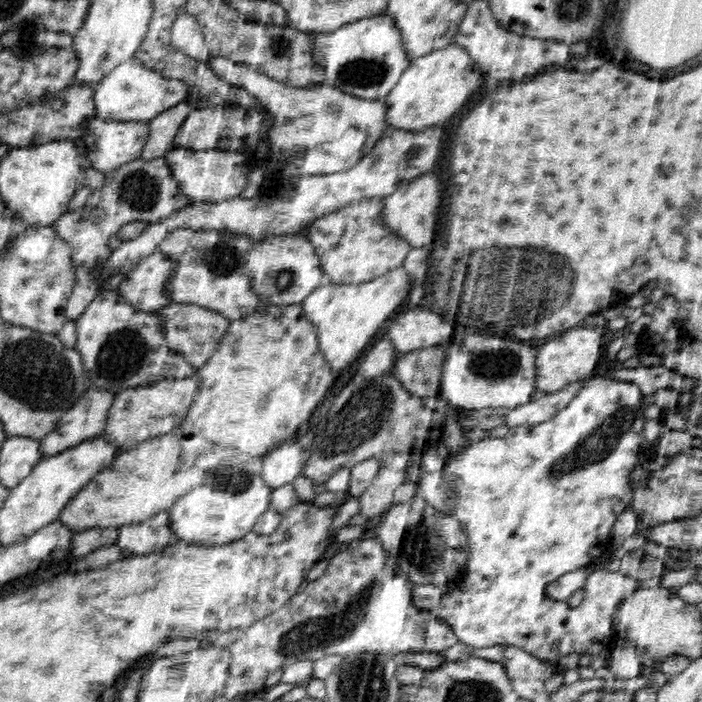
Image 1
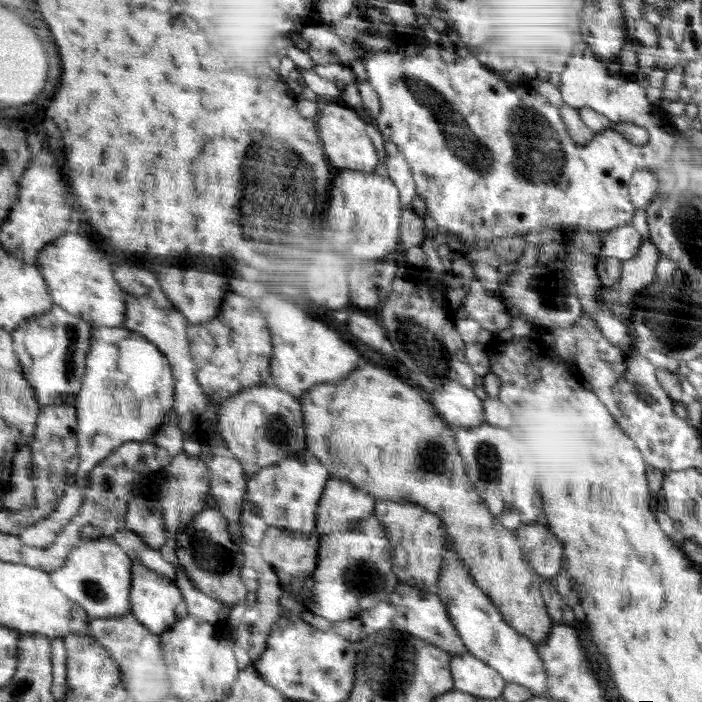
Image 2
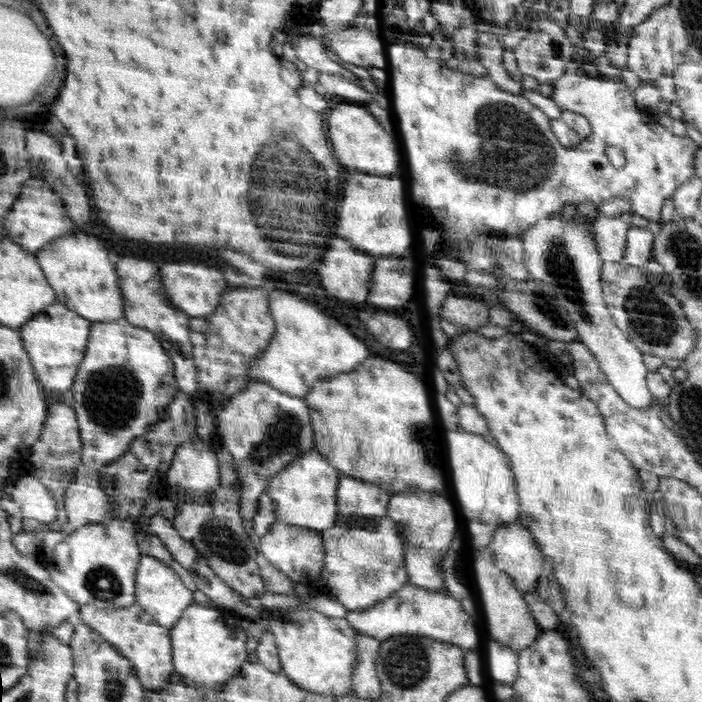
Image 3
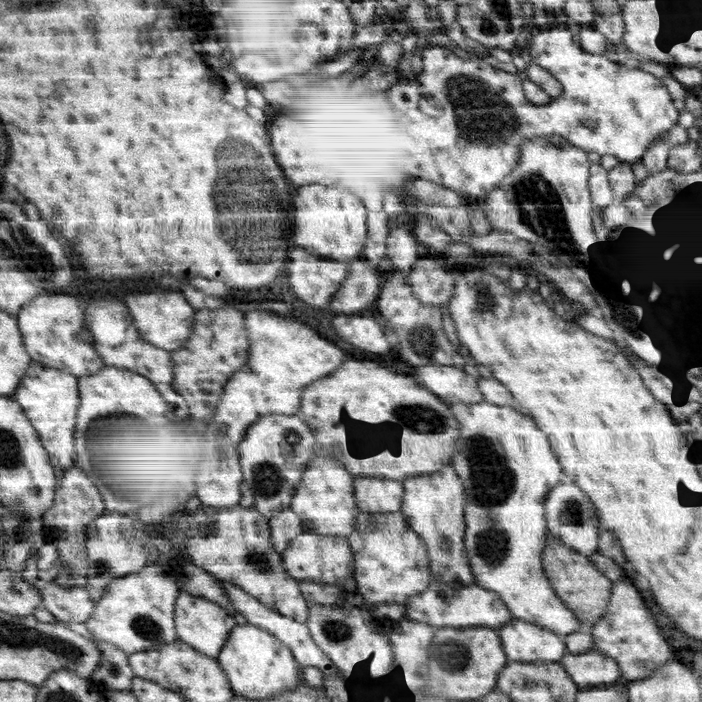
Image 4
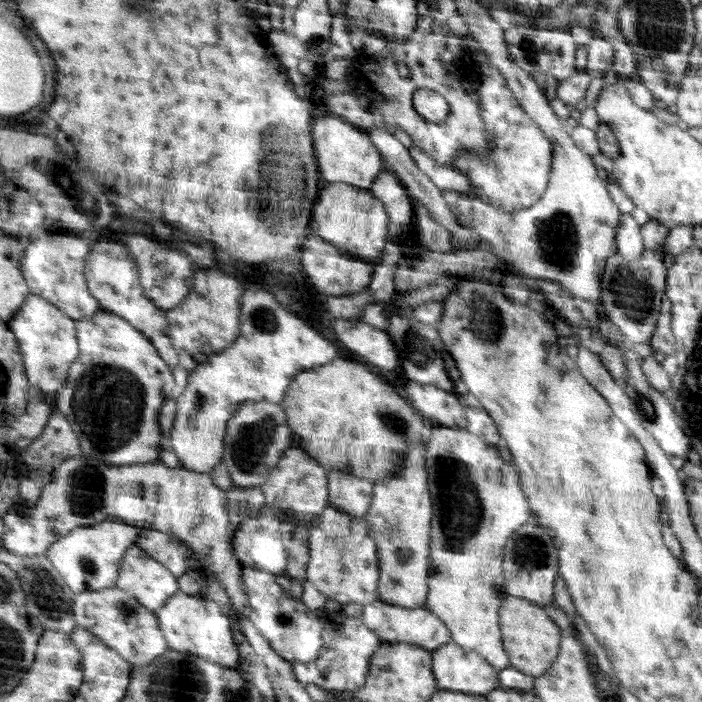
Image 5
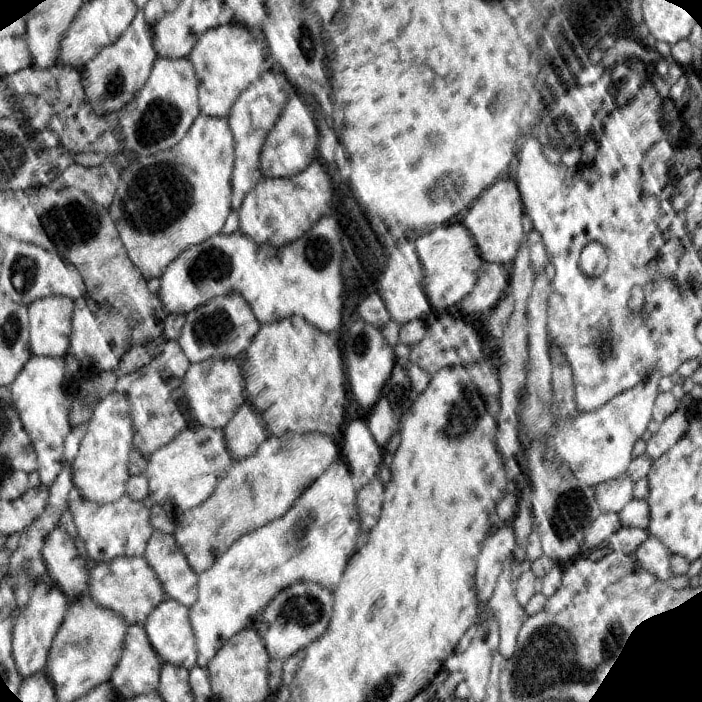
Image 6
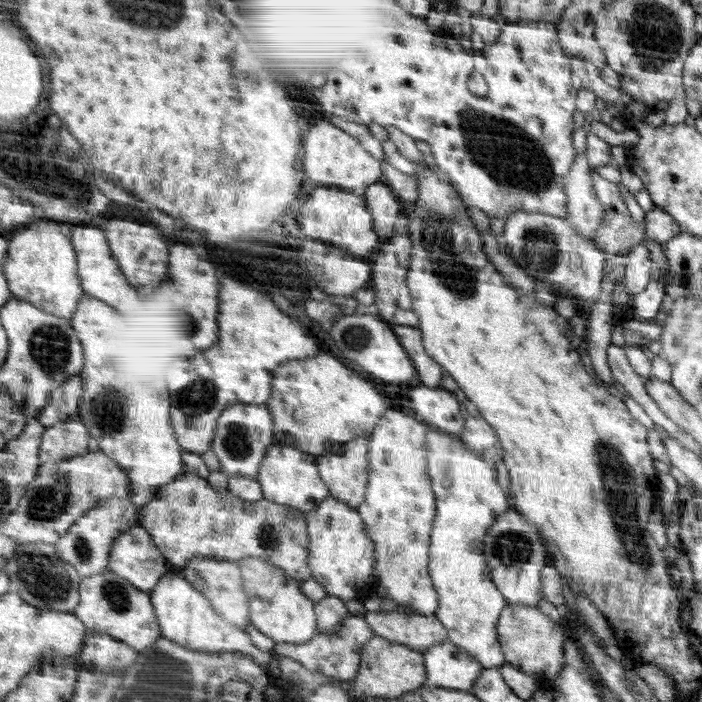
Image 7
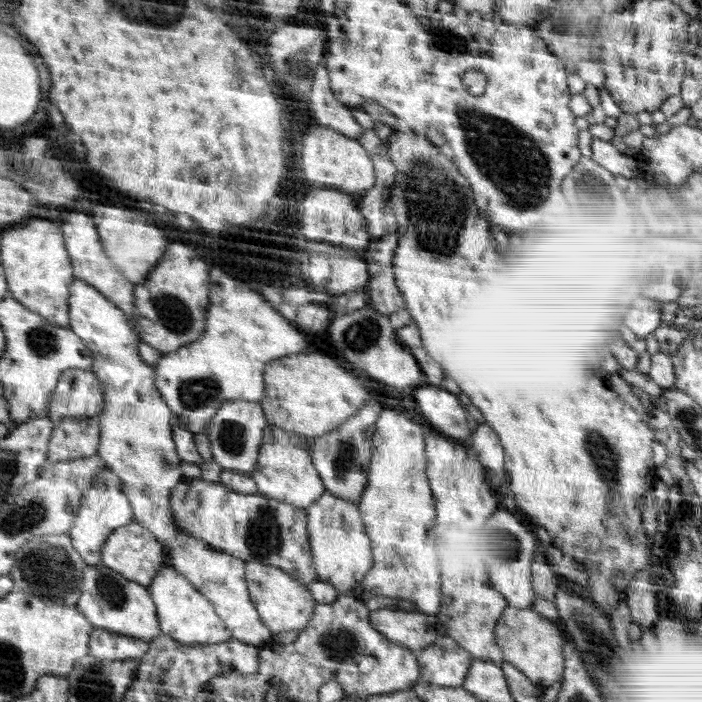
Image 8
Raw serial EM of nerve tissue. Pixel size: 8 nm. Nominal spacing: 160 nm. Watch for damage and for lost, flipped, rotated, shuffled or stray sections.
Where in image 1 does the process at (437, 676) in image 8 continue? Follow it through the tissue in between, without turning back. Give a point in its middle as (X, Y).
(16, 458)

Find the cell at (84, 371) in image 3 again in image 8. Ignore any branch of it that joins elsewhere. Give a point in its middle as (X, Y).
(137, 442)

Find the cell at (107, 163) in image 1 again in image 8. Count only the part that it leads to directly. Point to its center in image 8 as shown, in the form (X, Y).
(134, 551)

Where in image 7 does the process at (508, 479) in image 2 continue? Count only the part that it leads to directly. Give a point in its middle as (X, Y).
(469, 604)

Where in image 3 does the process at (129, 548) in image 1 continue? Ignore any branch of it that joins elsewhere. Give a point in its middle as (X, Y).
(516, 553)

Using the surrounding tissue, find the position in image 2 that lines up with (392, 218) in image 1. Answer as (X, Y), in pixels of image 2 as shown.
(216, 318)

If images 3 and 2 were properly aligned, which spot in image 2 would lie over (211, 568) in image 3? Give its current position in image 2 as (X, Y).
(201, 569)

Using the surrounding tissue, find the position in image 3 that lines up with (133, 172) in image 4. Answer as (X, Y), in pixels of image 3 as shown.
(180, 131)

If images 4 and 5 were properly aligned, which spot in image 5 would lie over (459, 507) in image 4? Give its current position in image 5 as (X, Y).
(425, 526)

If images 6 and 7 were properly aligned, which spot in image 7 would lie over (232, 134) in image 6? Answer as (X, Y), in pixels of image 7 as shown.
(108, 307)

